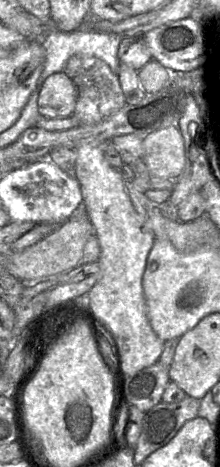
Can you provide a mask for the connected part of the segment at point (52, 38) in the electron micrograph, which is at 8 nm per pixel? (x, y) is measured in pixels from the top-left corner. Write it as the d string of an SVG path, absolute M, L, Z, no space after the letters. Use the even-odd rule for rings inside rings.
M84 27L74 32L49 32L42 40L45 61L38 87L50 75L63 72L68 60L74 55L92 56L104 61L119 78L120 42L121 37L116 34L88 30Z

